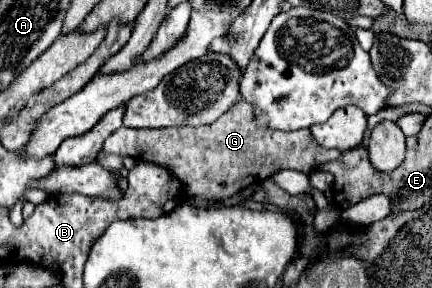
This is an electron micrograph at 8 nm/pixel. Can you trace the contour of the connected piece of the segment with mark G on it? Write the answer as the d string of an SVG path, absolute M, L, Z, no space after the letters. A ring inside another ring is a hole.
M237 100L229 112L209 126L175 126L159 130L133 130L121 126L103 142L103 154L131 156L141 162L153 162L169 168L175 178L183 182L189 194L205 200L227 200L239 190L259 184L279 170L291 168L297 172L311 172L311 168L337 160L339 150L321 148L309 130L279 132L259 128L253 120L251 104Z

